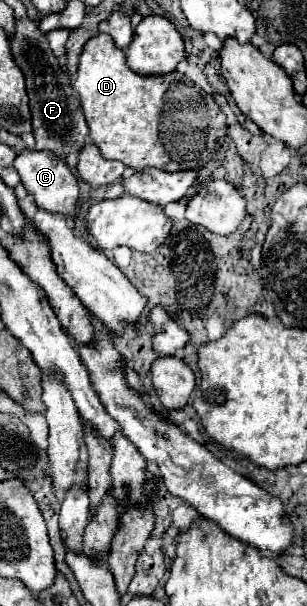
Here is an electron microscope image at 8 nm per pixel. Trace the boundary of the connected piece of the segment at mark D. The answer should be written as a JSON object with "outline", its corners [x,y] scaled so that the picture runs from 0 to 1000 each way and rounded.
{"outline":[[[326,53],[274,73],[235,142],[261,158],[293,231],[326,244],[339,261],[391,264],[436,281],[463,281],[476,274],[528,281],[645,281],[678,264],[691,264],[691,254],[723,241],[736,228],[736,191],[717,185],[710,172],[671,149],[658,149],[625,132],[606,132],[586,119],[554,119],[534,125],[430,119],[410,109],[404,86],[365,69],[352,56]]]}

